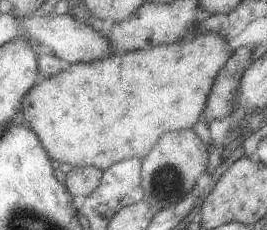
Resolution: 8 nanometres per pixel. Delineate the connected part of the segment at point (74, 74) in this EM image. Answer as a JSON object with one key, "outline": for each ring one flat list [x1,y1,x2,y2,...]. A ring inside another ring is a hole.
{"outline":[[196,33,190,38,183,39,178,43,154,46,148,49,133,51,130,53,119,52,105,60,95,60,95,62,81,62,70,64,65,70,59,71,51,78,41,80,39,84,34,84,33,88,23,96,20,110,23,110,23,118,25,122,31,126,31,130,39,136,41,146,47,150,49,158,59,160,60,163,67,162,73,167,95,167,104,171,115,162,123,160,123,158,143,158,147,152,155,146,155,142,163,136,167,131,176,131,179,129,192,129,194,124,199,121,201,112,206,108,206,102,212,82,216,79,217,73,224,67,227,59,232,55,232,50,226,47,226,40,220,37,217,33]]}

